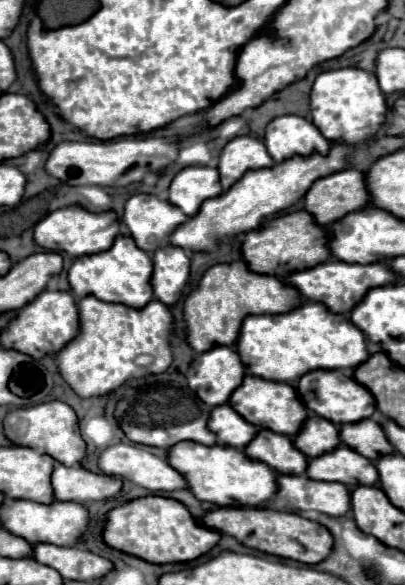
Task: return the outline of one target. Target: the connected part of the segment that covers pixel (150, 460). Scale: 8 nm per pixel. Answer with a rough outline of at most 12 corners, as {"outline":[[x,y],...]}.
{"outline":[[135,444],[109,446],[99,468],[151,492],[187,488],[169,462]]}

